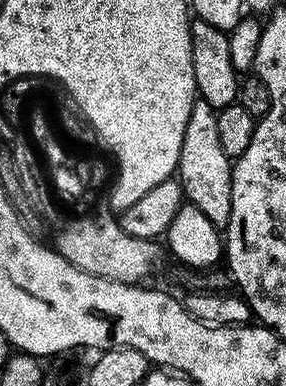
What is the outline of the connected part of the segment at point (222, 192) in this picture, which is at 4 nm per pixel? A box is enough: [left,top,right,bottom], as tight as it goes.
[176,99,233,231]

